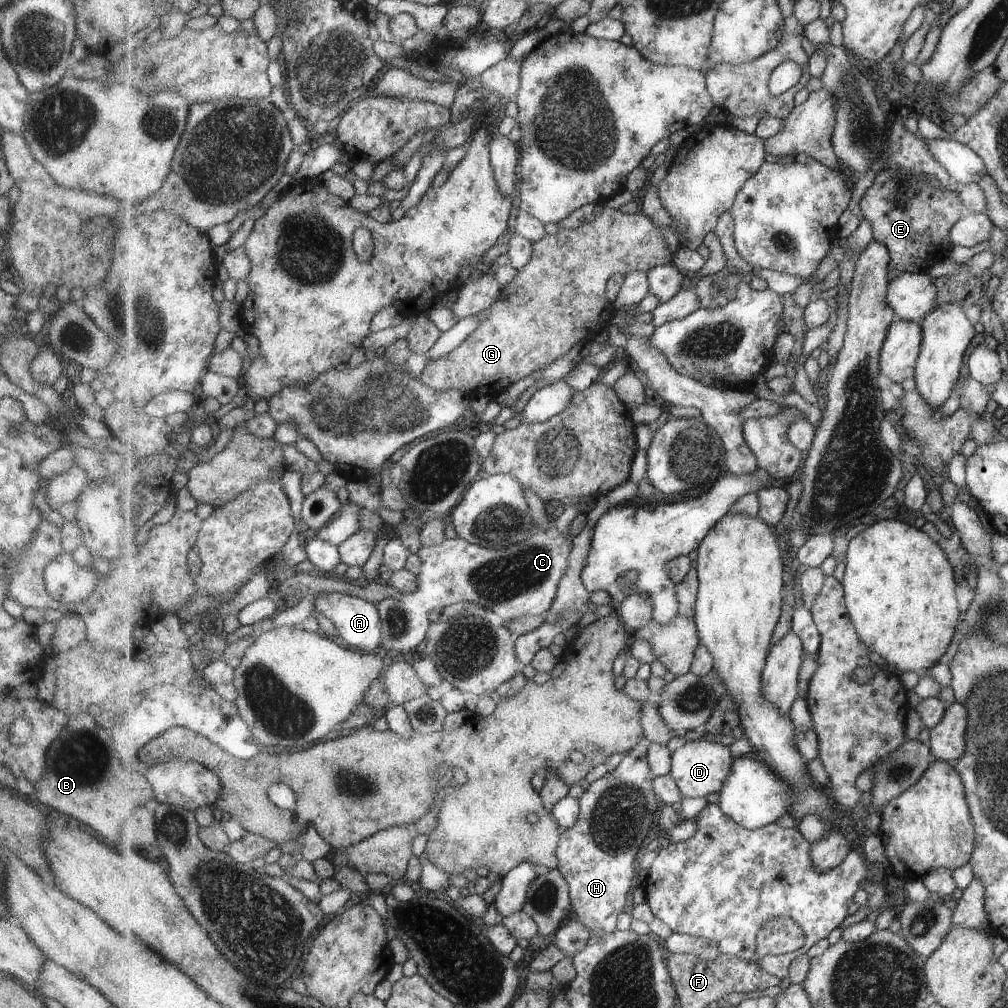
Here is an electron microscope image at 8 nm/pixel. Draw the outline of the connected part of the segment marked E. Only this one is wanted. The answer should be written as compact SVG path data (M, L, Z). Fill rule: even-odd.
M889 169L879 171L873 184L866 190L860 201L860 210L866 220L871 222L874 241L883 244L890 253L889 281L896 280L904 273L927 273L927 268L936 262L945 260L952 248L949 234L951 228L964 218L964 203L957 191L951 191L941 184L933 186L925 175L899 171L893 174Z

